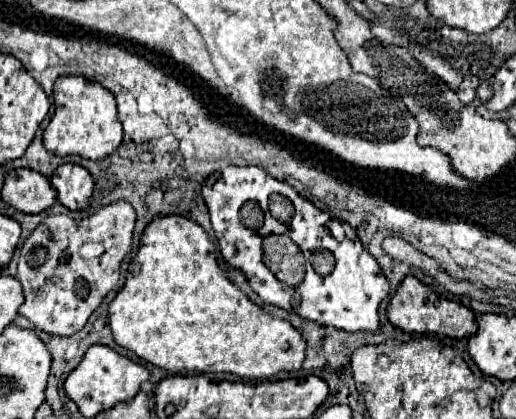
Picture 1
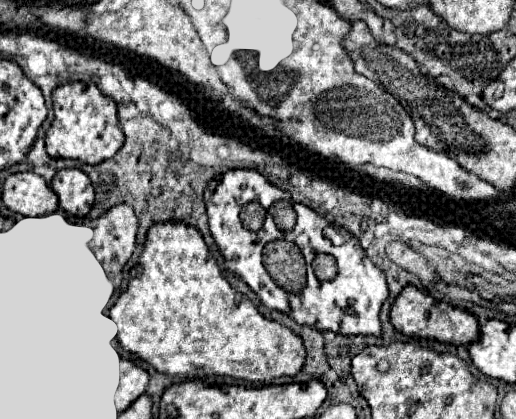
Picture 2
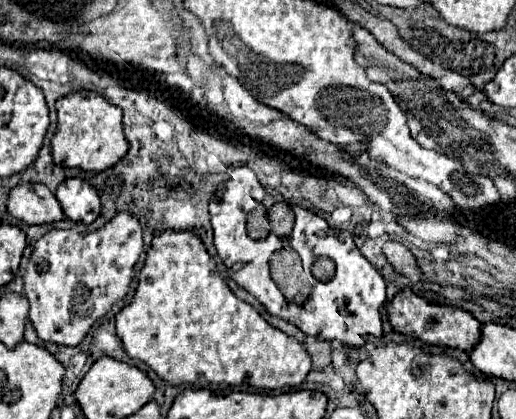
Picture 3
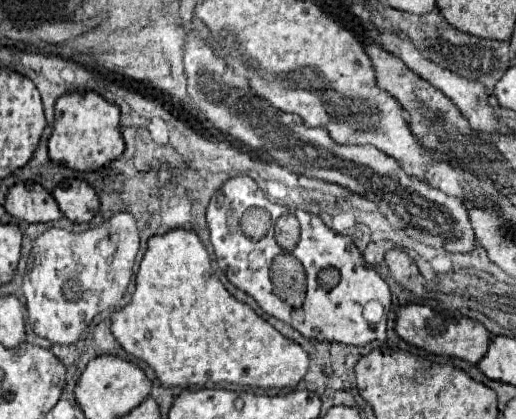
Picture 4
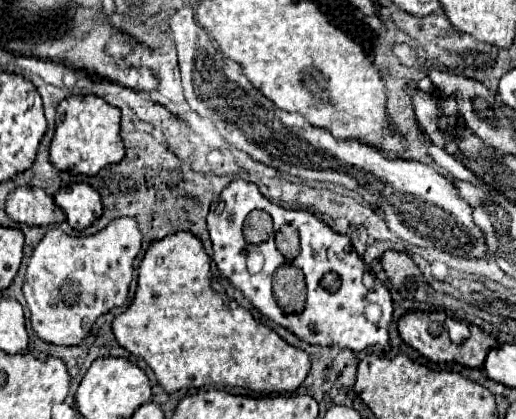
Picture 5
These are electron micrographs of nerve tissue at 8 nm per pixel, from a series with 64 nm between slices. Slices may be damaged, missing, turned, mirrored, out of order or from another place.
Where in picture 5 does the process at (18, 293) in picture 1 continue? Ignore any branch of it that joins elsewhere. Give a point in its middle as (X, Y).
(9, 333)

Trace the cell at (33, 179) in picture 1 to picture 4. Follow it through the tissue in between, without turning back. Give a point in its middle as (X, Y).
(29, 202)

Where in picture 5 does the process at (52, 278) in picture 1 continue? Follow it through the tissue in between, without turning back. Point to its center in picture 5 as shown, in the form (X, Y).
(71, 280)

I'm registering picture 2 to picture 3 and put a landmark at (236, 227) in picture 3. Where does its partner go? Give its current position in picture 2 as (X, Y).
(232, 223)

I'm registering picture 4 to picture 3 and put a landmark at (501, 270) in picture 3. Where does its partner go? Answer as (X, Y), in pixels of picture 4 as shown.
(505, 274)

